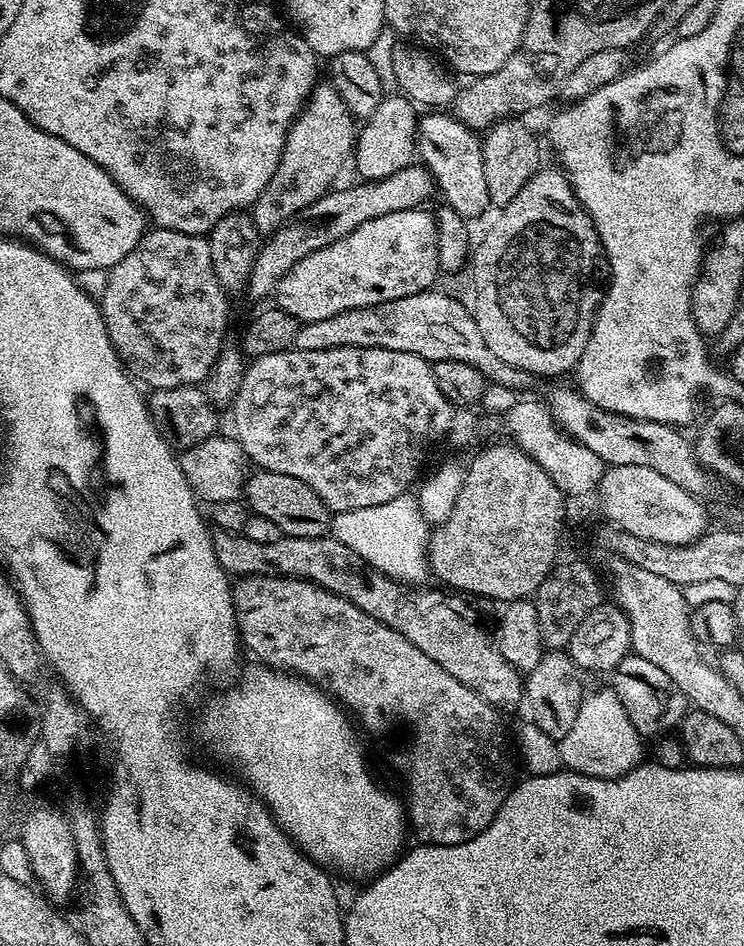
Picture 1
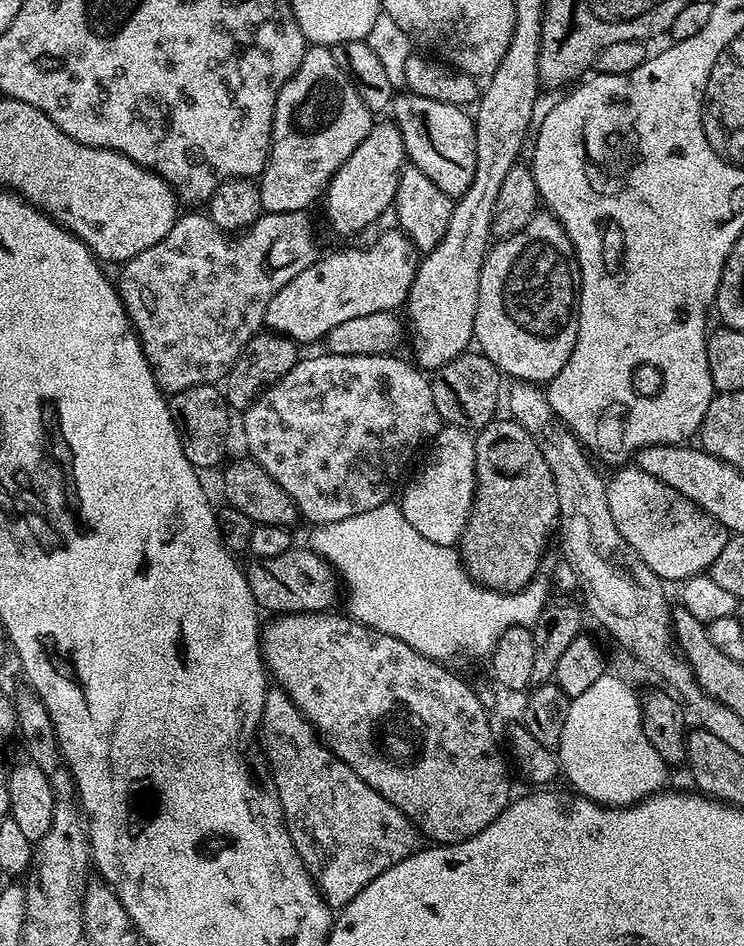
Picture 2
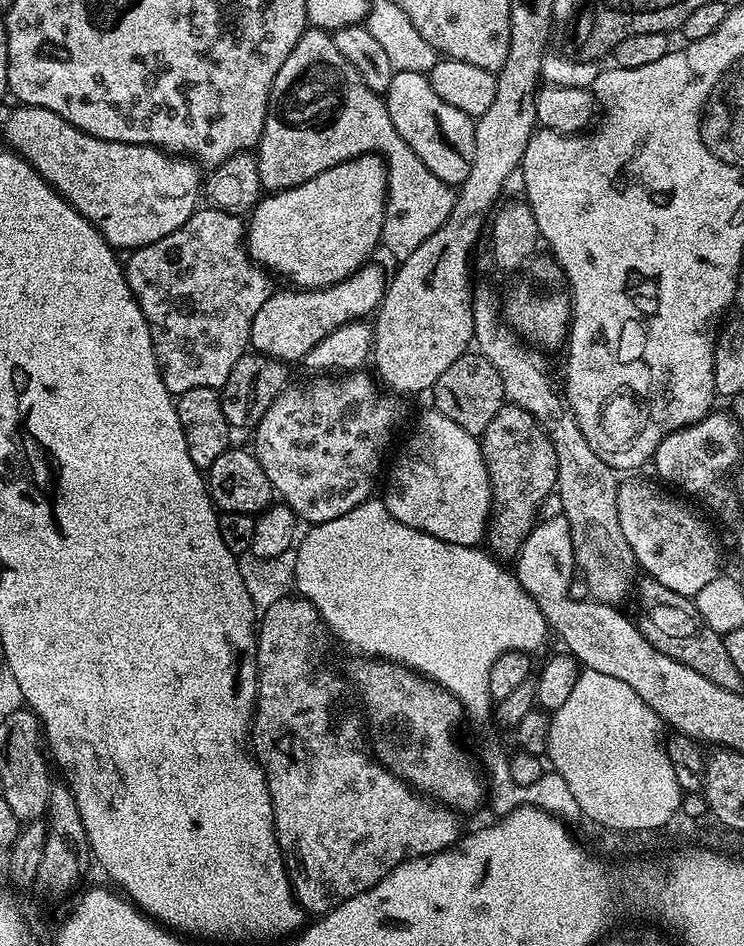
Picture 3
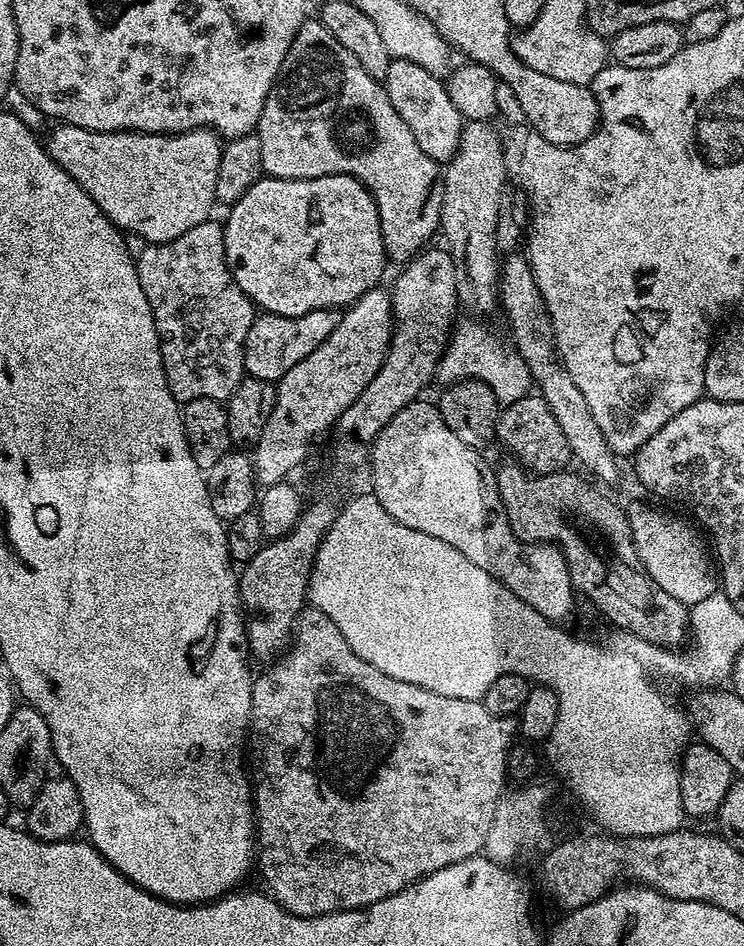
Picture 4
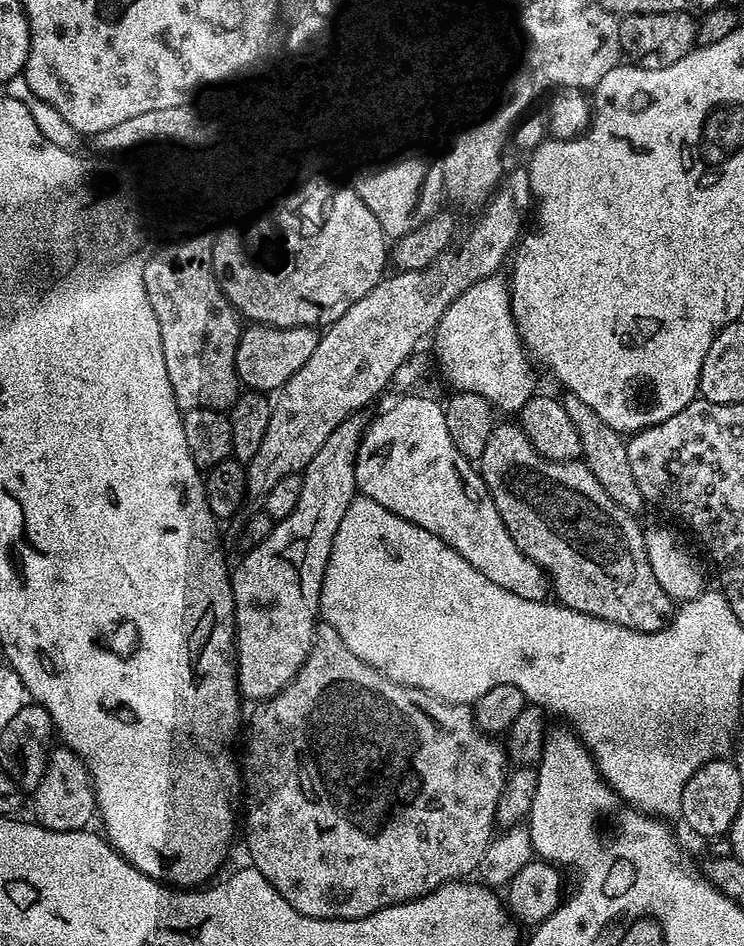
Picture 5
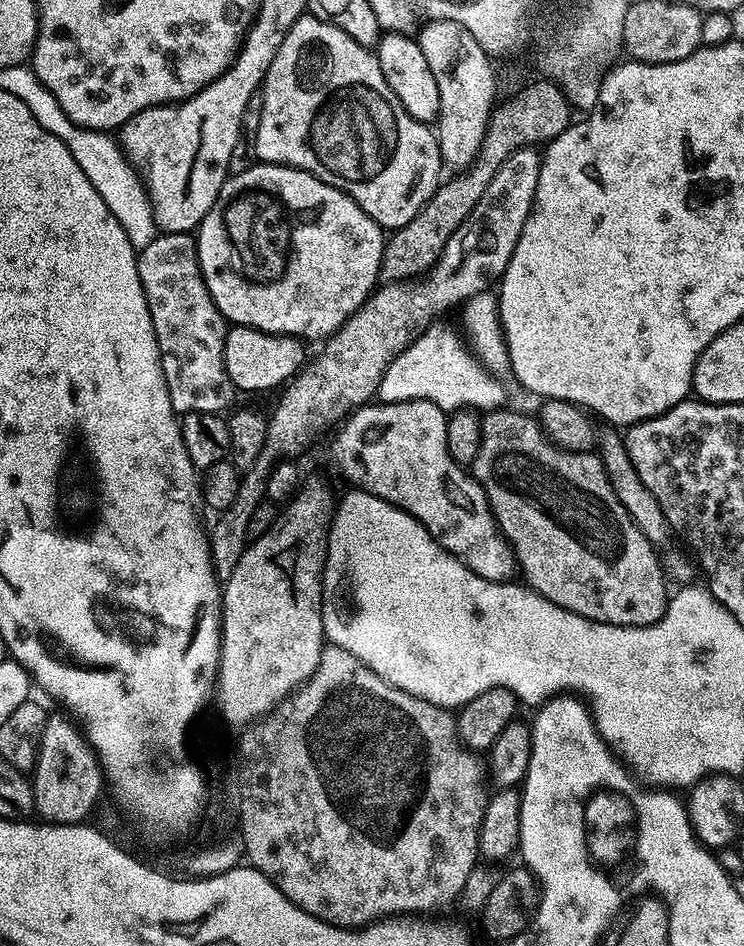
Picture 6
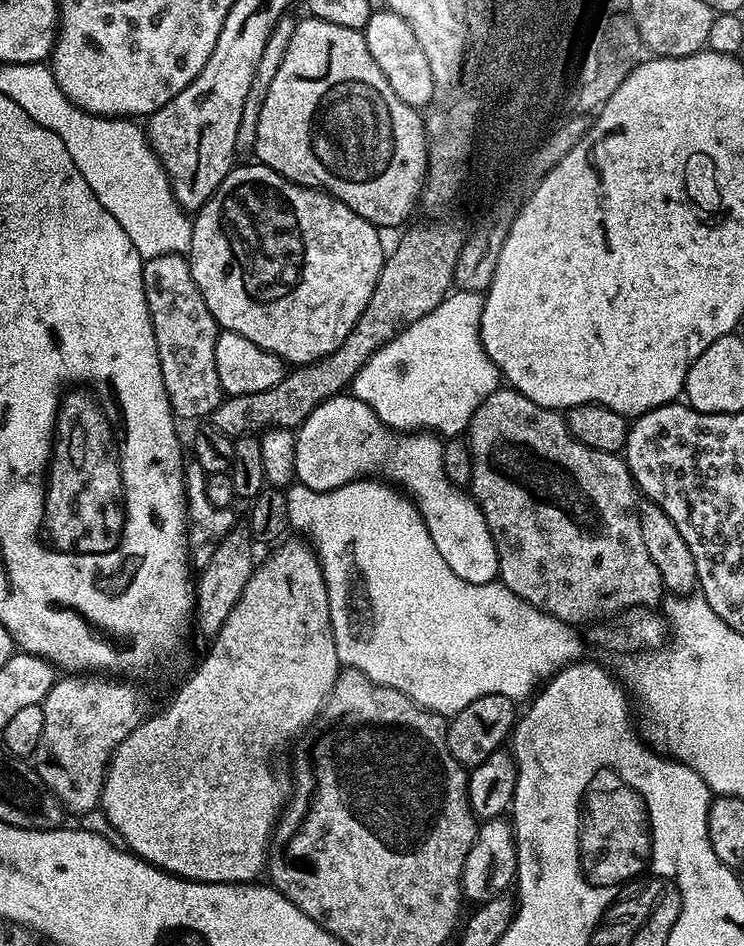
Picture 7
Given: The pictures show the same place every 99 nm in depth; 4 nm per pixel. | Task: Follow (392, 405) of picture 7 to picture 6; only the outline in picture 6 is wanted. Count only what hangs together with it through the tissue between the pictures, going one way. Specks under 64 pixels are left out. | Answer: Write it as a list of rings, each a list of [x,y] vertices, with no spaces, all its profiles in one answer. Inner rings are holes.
[[[444,322],[429,324],[411,344],[406,346],[406,350],[402,350],[402,354],[394,358],[394,362],[390,362],[380,383],[379,399],[386,404],[402,403],[408,400],[429,400],[436,403],[447,414],[461,410],[481,410],[480,408],[492,410],[503,405],[505,400],[504,388],[499,384],[501,381],[484,367],[480,357],[466,343],[464,336],[460,337],[450,325],[440,323]]]

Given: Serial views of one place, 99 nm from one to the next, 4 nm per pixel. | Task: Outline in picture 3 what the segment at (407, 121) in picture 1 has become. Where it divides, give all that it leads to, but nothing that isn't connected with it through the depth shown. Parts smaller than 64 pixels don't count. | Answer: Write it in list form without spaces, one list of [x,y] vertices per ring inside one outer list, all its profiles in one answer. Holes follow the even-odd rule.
[[[369,154],[342,162],[330,170],[322,170],[322,174],[310,178],[305,184],[287,188],[285,192],[273,192],[271,194],[261,195],[256,207],[253,208],[246,220],[246,247],[248,255],[252,257],[255,263],[259,264],[261,268],[267,270],[269,273],[275,274],[277,272],[282,279],[289,280],[292,283],[289,285],[293,289],[319,290],[334,286],[338,282],[350,278],[359,268],[363,268],[365,264],[373,259],[372,251],[378,248],[383,234],[384,207],[387,205],[387,194],[388,168],[380,156]]]

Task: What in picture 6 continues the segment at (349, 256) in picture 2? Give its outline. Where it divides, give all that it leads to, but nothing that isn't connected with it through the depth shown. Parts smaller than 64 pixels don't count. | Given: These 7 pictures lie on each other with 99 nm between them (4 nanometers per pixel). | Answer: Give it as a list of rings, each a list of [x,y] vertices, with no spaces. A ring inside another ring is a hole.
[[[229,327],[224,339],[224,361],[233,389],[268,392],[271,388],[287,385],[305,367],[303,347],[305,345],[295,337],[273,336],[269,332],[259,332],[257,328]]]

